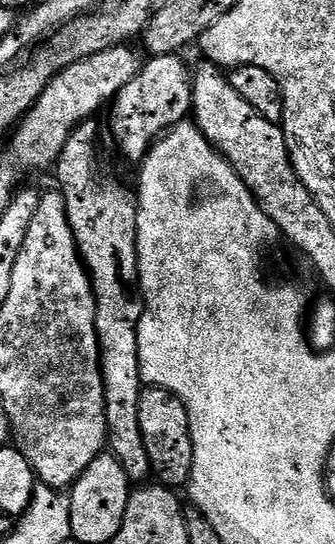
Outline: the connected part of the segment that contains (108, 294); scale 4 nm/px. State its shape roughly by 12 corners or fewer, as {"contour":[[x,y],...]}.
{"contour":[[97,121],[56,163],[90,276],[108,450],[151,477],[140,436],[138,200],[98,175]]}

